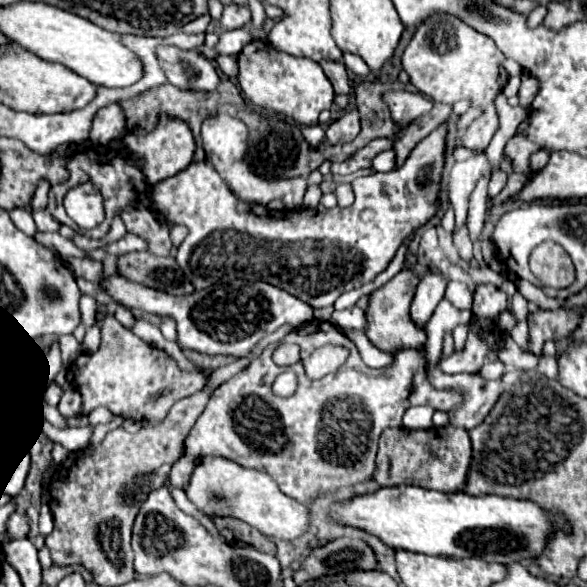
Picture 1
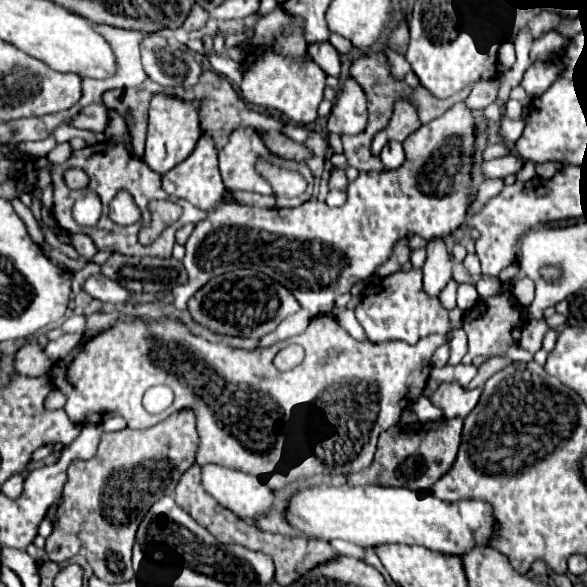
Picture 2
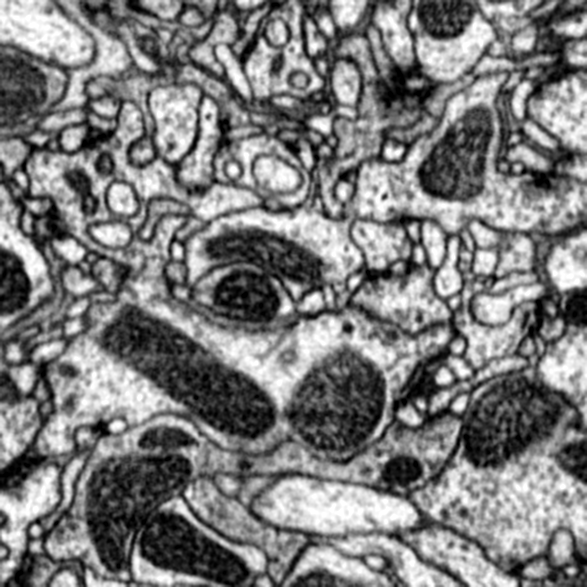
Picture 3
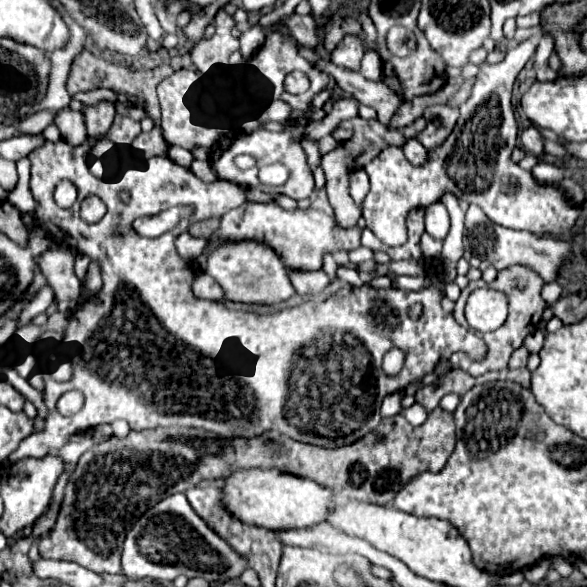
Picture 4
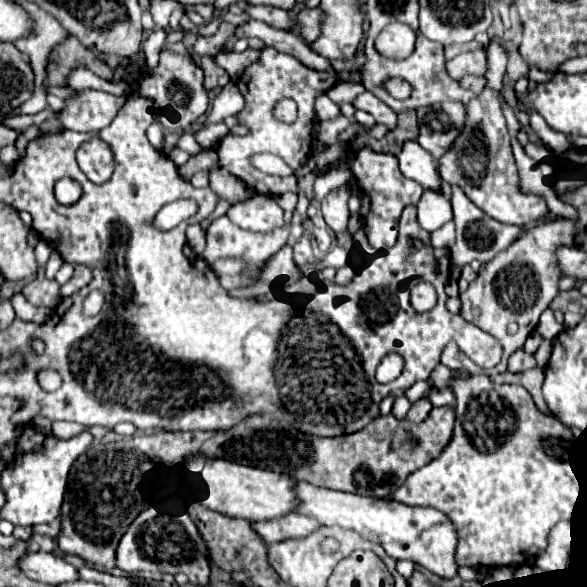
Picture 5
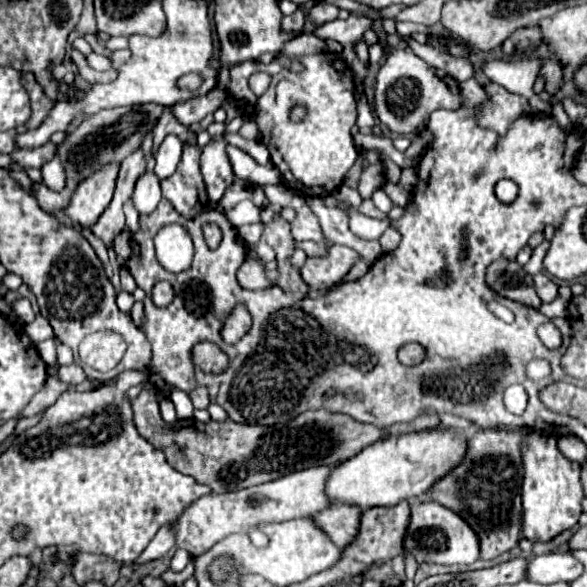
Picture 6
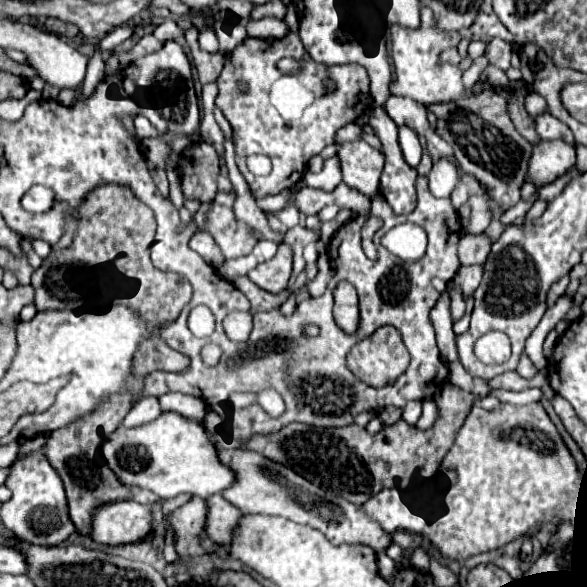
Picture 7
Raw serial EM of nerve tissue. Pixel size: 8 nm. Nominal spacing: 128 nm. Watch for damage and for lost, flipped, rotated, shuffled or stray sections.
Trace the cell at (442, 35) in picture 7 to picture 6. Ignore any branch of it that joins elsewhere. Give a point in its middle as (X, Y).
(151, 75)

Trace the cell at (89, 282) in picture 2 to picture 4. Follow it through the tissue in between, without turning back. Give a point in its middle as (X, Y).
(58, 266)

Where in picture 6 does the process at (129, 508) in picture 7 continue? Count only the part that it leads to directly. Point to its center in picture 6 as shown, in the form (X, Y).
(435, 535)

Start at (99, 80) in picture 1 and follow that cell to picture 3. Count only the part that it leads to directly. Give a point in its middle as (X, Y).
(33, 22)

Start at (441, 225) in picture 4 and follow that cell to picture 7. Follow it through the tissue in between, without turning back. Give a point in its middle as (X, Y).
(444, 176)

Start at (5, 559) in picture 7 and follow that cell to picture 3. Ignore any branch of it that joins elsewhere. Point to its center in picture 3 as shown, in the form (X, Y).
(97, 586)

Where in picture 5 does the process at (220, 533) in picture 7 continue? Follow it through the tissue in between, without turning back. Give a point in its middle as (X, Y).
(293, 526)

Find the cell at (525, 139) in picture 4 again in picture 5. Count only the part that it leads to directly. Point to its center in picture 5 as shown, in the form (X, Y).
(556, 141)

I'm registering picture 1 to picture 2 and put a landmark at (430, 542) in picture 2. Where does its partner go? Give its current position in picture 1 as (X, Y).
(436, 542)

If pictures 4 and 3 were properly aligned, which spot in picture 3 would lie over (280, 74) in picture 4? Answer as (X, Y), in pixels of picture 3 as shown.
(277, 72)

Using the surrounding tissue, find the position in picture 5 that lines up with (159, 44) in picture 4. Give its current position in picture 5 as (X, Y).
(159, 43)

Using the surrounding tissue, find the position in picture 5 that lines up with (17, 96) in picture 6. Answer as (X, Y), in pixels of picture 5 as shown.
(565, 96)

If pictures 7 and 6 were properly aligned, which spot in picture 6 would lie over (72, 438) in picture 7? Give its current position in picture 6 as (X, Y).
(515, 437)

